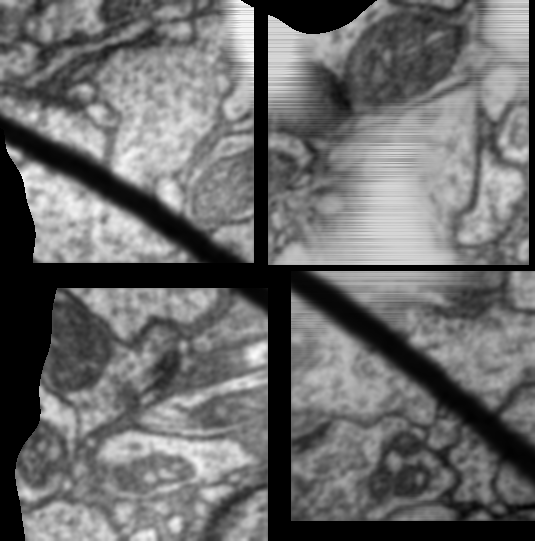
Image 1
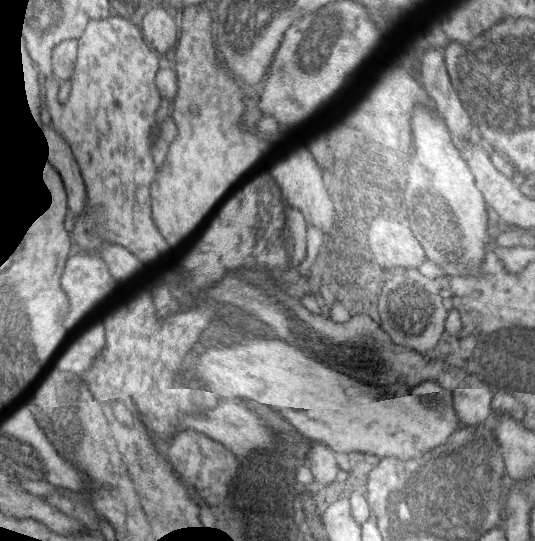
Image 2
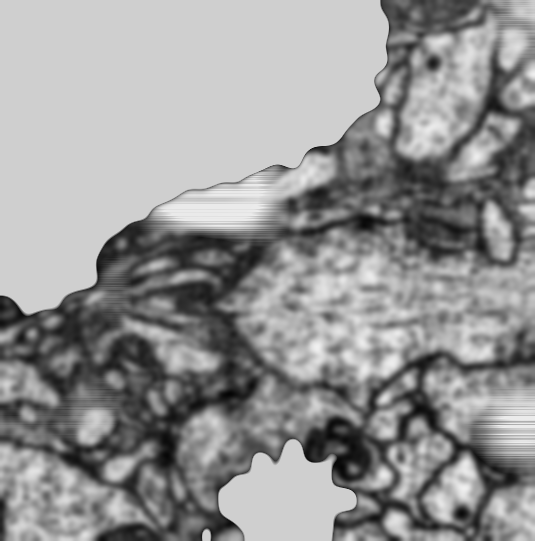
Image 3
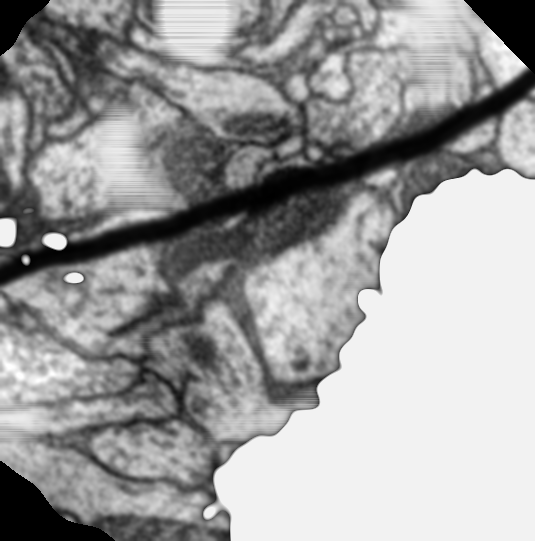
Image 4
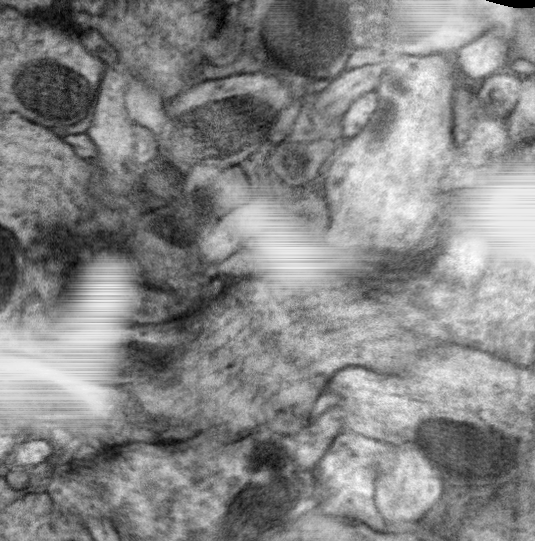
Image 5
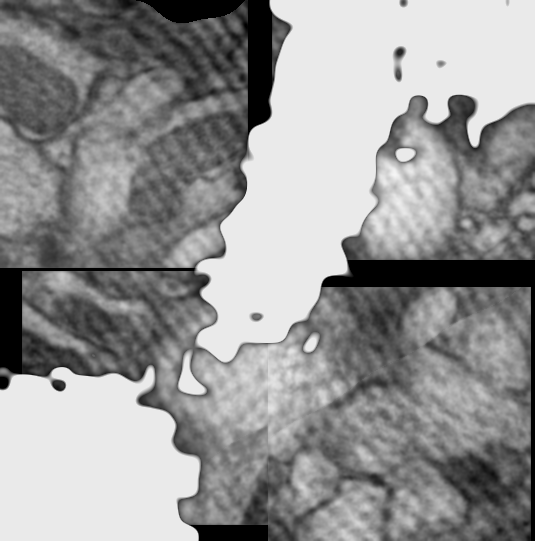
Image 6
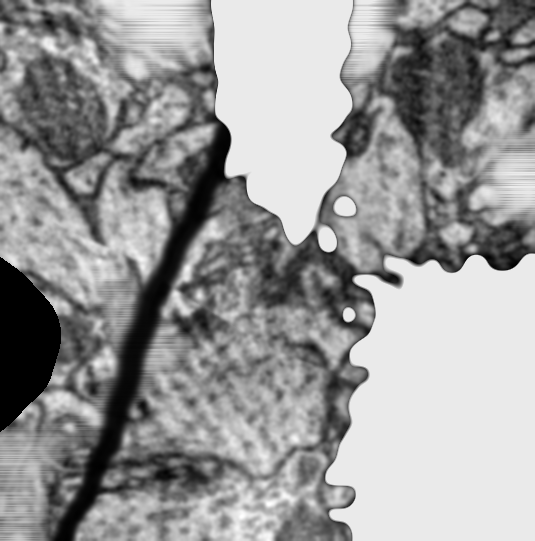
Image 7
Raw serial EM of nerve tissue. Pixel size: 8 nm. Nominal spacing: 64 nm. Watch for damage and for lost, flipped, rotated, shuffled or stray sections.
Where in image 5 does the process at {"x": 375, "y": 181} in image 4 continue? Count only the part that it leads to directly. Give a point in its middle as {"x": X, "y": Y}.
{"x": 363, "y": 110}

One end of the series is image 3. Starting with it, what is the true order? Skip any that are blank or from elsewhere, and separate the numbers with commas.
3, 1, 5, 6, 7, 2, 4

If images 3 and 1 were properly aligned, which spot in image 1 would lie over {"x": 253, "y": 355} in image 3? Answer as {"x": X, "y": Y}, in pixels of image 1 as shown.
{"x": 325, "y": 403}

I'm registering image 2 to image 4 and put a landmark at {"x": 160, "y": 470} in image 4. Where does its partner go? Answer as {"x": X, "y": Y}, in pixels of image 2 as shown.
{"x": 81, "y": 303}

